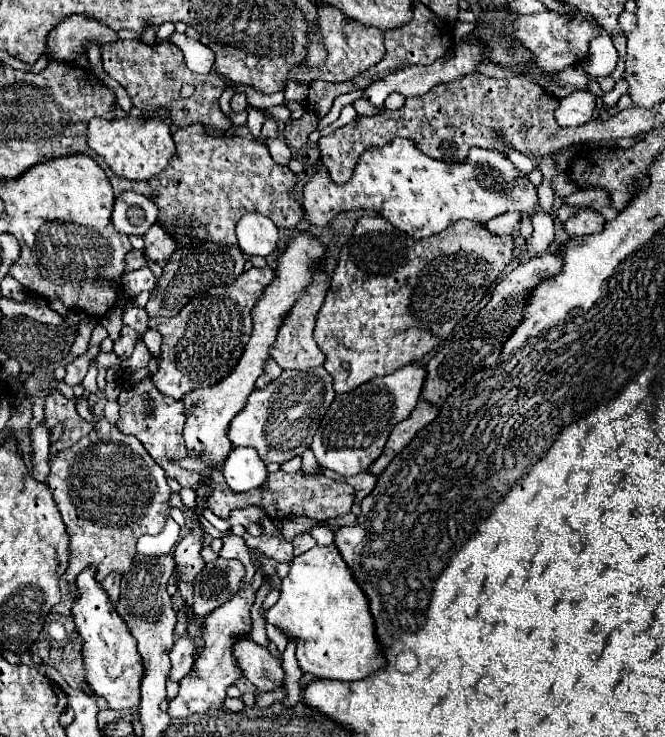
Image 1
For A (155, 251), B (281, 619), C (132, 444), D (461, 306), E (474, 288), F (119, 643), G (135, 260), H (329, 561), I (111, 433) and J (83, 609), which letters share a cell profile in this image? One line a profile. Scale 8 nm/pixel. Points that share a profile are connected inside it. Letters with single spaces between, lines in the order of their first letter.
A
B H
C I
D E
F J
G

